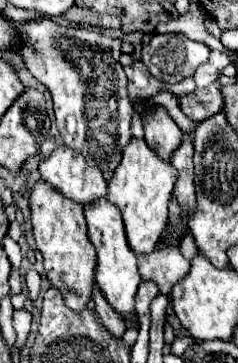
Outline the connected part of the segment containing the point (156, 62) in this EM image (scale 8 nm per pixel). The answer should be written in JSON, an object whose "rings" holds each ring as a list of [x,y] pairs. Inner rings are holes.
{"rings":[[[154,34],[148,44],[142,46],[142,62],[150,70],[150,74],[162,82],[180,82],[182,78],[194,76],[194,70],[208,60],[208,46],[202,42],[194,42],[184,34]]]}

